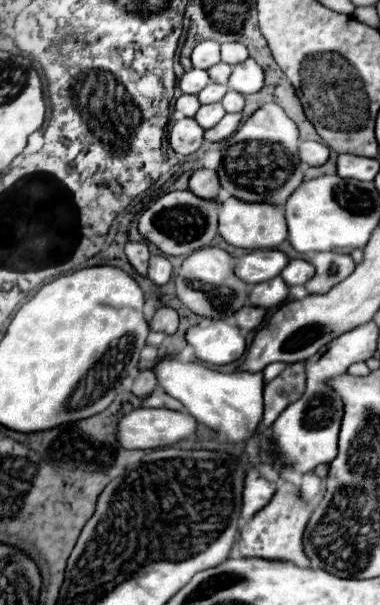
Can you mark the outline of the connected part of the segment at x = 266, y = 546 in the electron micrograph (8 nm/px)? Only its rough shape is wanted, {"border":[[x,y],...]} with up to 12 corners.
{"border":[[282,481],[242,529],[242,557],[310,567],[312,507]]}

